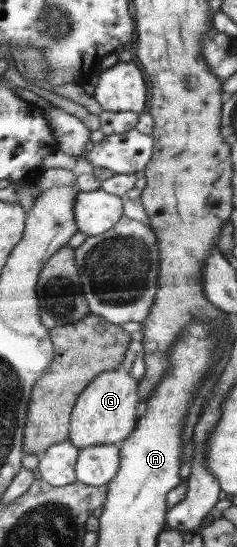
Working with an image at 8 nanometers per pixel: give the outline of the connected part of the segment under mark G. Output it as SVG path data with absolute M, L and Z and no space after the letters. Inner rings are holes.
M122 367L105 370L95 377L86 386L86 390L83 390L74 406L68 440L82 450L87 446L116 445L126 439L134 432L140 413L141 398L137 396L138 381Z

